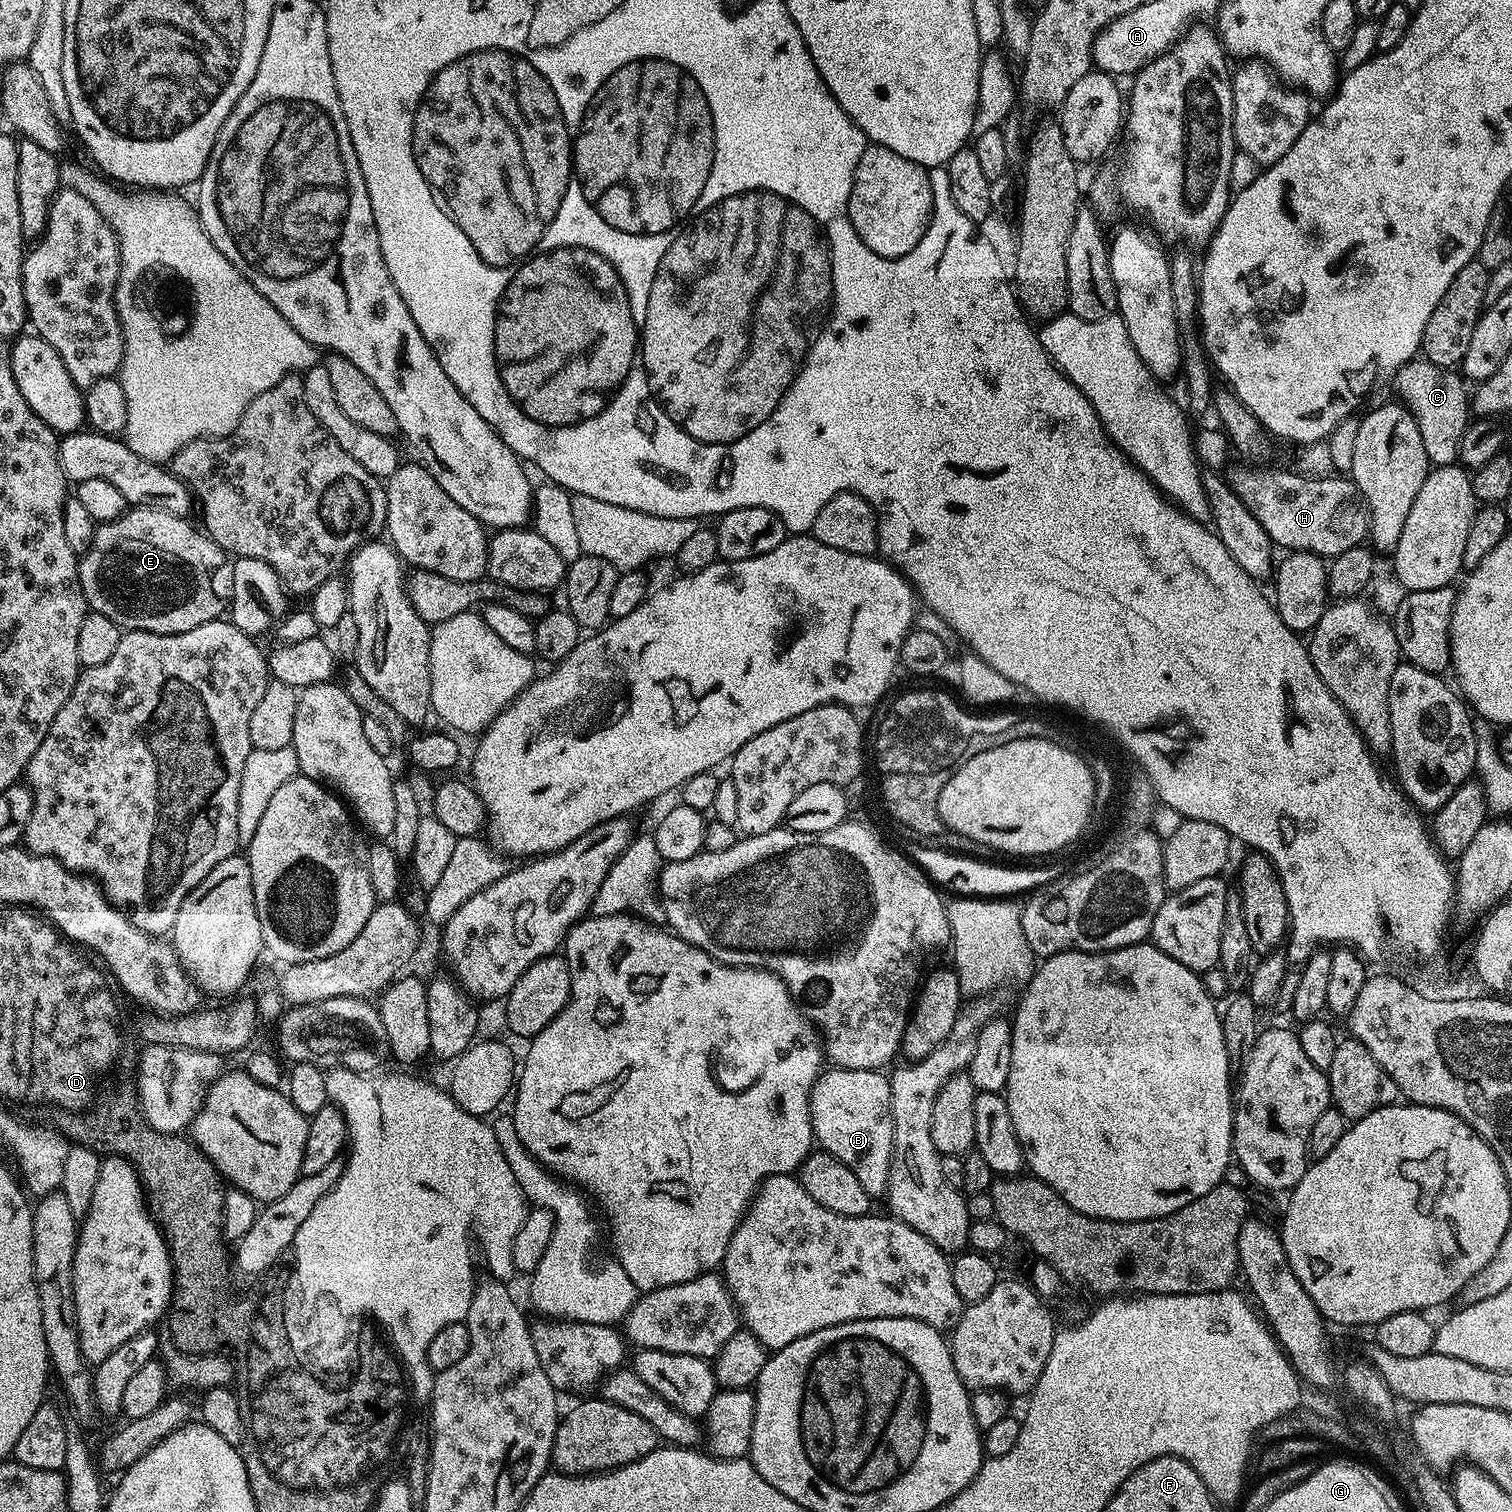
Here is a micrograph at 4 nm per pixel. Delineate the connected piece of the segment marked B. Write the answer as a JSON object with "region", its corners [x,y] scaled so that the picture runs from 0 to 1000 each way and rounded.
{"region":[[[552,705],[543,708],[536,724],[536,739],[539,756],[554,769],[557,769],[570,782],[570,787],[577,792],[584,792],[587,787],[587,777],[591,758],[591,742],[590,741],[590,722],[589,714],[582,708],[562,708]]]}

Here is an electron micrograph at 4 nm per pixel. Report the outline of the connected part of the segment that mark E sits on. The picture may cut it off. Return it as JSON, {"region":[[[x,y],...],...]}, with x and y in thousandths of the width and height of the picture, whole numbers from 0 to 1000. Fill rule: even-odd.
{"region":[[[87,335],[83,338],[82,341],[78,342],[77,344],[70,344],[64,346],[63,352],[61,354],[61,361],[54,366],[52,368],[53,372],[53,387],[54,388],[54,393],[57,396],[59,403],[65,406],[67,406],[70,409],[73,409],[81,417],[87,417],[89,418],[101,418],[102,419],[118,419],[123,417],[128,417],[128,414],[134,414],[140,410],[145,410],[149,407],[149,397],[146,395],[146,392],[143,390],[143,380],[146,378],[149,378],[149,366],[138,355],[138,353],[130,349],[126,347],[126,343],[121,341],[116,341],[106,336],[94,336]]]}

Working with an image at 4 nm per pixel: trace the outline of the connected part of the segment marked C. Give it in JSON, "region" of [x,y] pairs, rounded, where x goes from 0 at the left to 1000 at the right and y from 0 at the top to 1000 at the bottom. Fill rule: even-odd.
{"region":[[[935,237],[922,249],[926,259],[925,264],[938,279],[944,304],[950,308],[964,306],[966,290],[972,280],[972,259],[968,257],[969,252],[963,247],[957,243],[948,242],[945,238]]]}

